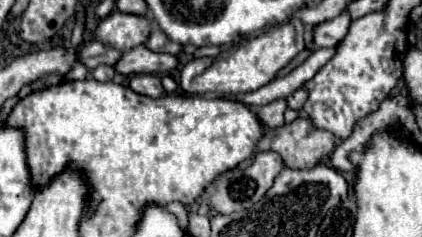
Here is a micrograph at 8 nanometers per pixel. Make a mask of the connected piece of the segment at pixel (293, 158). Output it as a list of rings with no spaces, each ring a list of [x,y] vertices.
[[[296,119],[290,125],[264,131],[258,151],[276,151],[290,169],[312,169],[324,155],[332,153],[336,137],[328,131],[316,131],[308,119]]]

